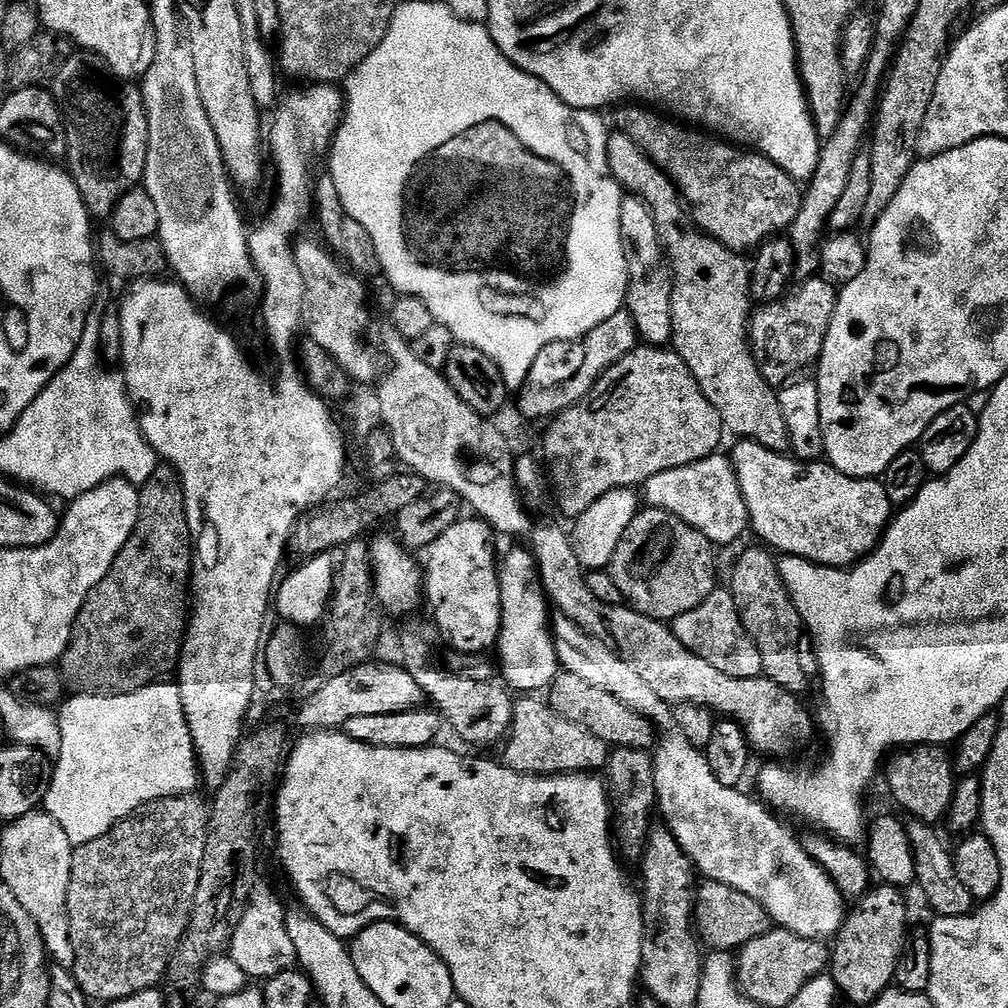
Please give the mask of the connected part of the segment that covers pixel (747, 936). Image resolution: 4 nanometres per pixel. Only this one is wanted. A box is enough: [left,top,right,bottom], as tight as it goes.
[694,879,772,954]

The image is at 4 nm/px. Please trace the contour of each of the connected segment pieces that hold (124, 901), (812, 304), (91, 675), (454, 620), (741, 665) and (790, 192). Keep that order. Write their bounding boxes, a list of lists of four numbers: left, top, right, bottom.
[[66,794,210,1002],[748,278,838,385],[62,466,194,696],[424,519,500,654],[670,591,764,678],[615,102,803,254]]

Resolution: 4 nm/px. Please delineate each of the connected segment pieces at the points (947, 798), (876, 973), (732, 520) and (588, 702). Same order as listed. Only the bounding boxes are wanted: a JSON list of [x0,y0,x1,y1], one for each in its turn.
[[882,744,958,825],[830,883,910,1006],[642,452,750,548],[547,671,658,750]]

